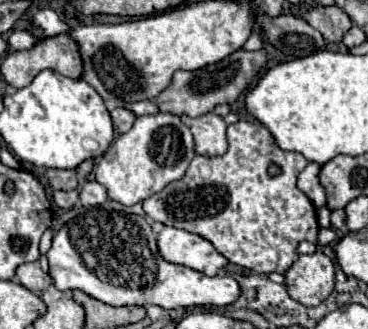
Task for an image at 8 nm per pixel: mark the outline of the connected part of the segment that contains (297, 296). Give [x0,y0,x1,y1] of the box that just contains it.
[286,250,334,306]

